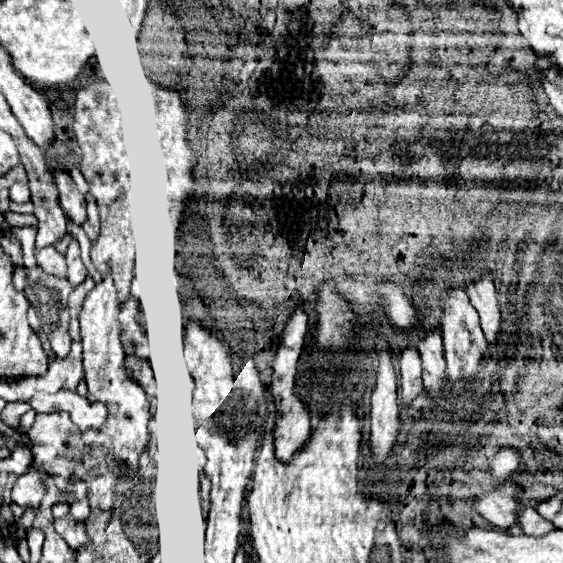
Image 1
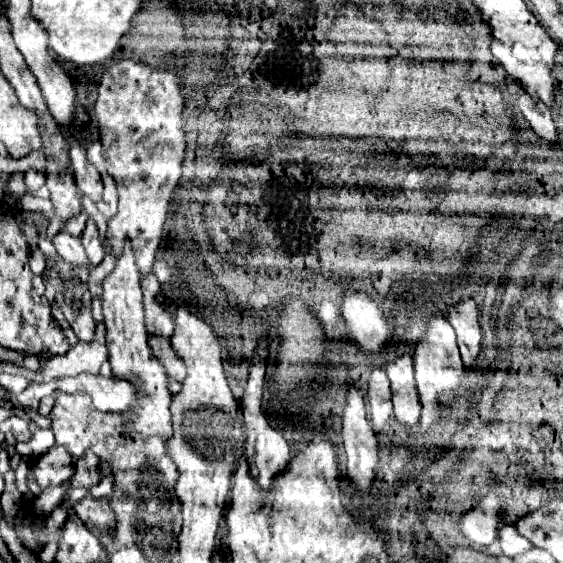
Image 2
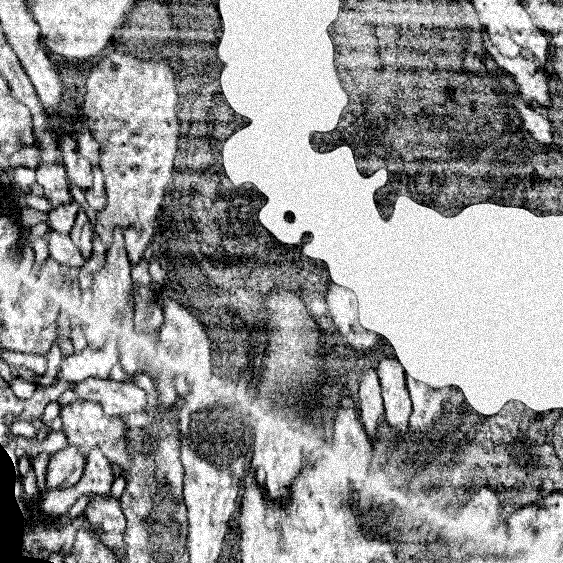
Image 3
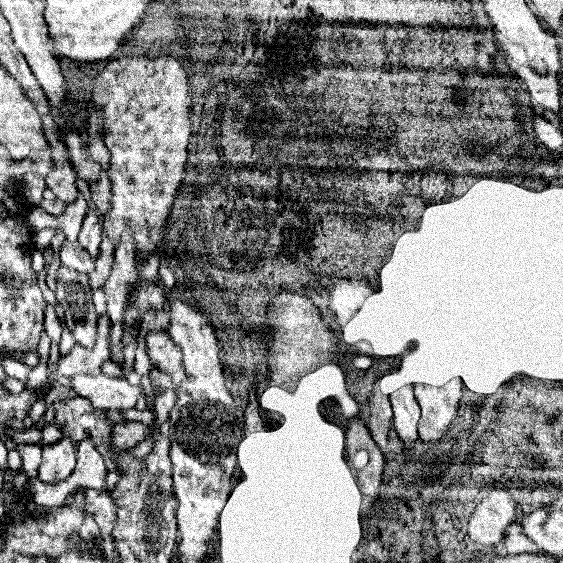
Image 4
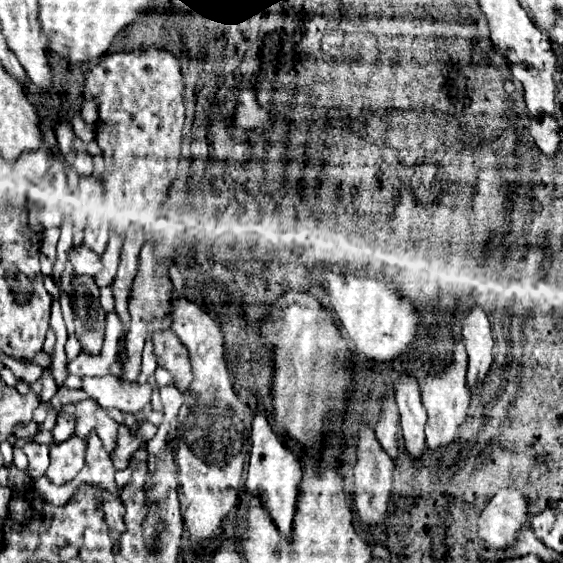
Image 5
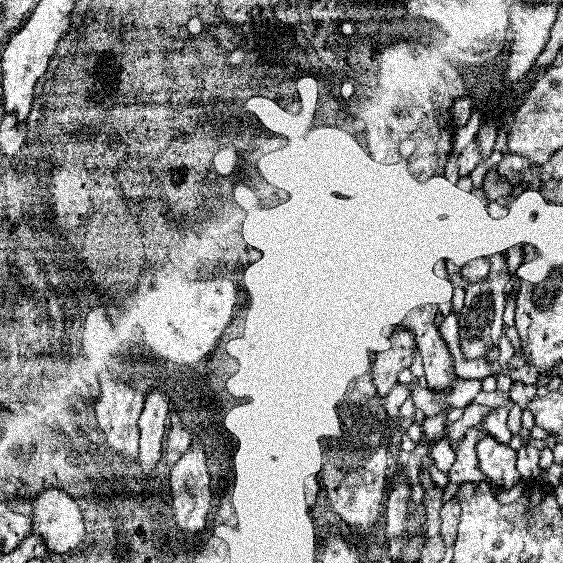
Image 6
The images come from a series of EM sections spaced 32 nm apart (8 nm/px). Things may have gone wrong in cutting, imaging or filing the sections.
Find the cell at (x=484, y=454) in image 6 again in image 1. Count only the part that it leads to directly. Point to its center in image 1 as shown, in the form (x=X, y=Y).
(x=31, y=488)

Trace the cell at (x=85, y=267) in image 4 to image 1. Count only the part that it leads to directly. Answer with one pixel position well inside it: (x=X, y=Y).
(x=54, y=263)

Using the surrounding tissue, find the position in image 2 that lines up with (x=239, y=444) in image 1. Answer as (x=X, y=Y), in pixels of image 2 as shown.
(x=214, y=462)

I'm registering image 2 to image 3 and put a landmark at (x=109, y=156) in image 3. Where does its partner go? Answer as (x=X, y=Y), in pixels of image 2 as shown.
(x=118, y=160)

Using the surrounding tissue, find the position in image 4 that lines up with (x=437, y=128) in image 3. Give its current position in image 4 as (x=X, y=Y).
(x=446, y=132)

